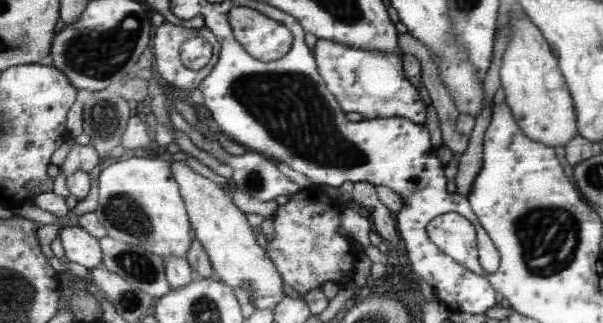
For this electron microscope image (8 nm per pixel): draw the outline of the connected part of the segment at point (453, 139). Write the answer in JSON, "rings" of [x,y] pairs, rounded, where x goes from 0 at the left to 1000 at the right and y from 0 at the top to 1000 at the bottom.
{"rings":[[[680,102],[660,108],[660,133],[663,133],[667,170],[687,170],[697,189],[697,207],[700,207],[700,257],[703,257],[710,294],[713,294],[716,331],[726,350],[736,449],[743,461],[750,461],[753,474],[769,474],[776,461],[779,424],[773,424],[769,412],[760,412],[756,406],[756,368],[760,368],[763,350],[756,337],[750,300],[743,294],[743,282],[726,257],[723,201],[713,189],[710,146],[700,127],[693,127],[690,115],[683,115]]]}

